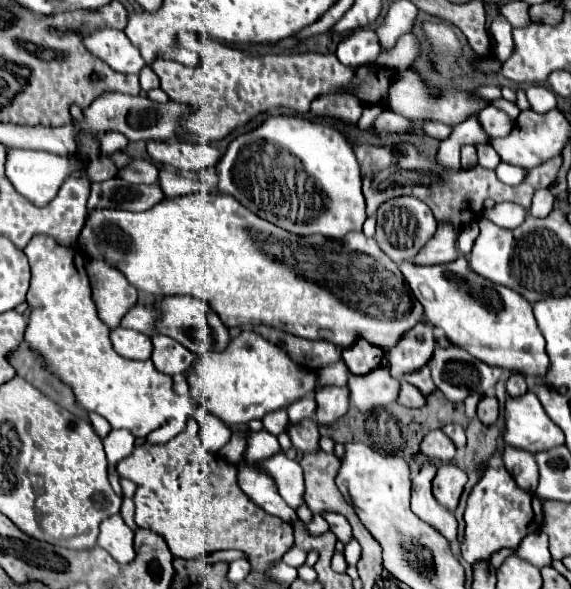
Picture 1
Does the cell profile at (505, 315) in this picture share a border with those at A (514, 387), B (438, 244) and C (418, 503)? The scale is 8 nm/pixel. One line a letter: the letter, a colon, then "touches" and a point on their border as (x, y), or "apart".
A: touches (519, 373)
B: touches (433, 264)
C: apart

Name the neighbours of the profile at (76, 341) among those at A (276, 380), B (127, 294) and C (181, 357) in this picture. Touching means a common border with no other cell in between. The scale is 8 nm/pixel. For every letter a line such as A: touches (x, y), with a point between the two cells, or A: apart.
A: touches (216, 416)
B: touches (94, 299)
C: touches (158, 369)

